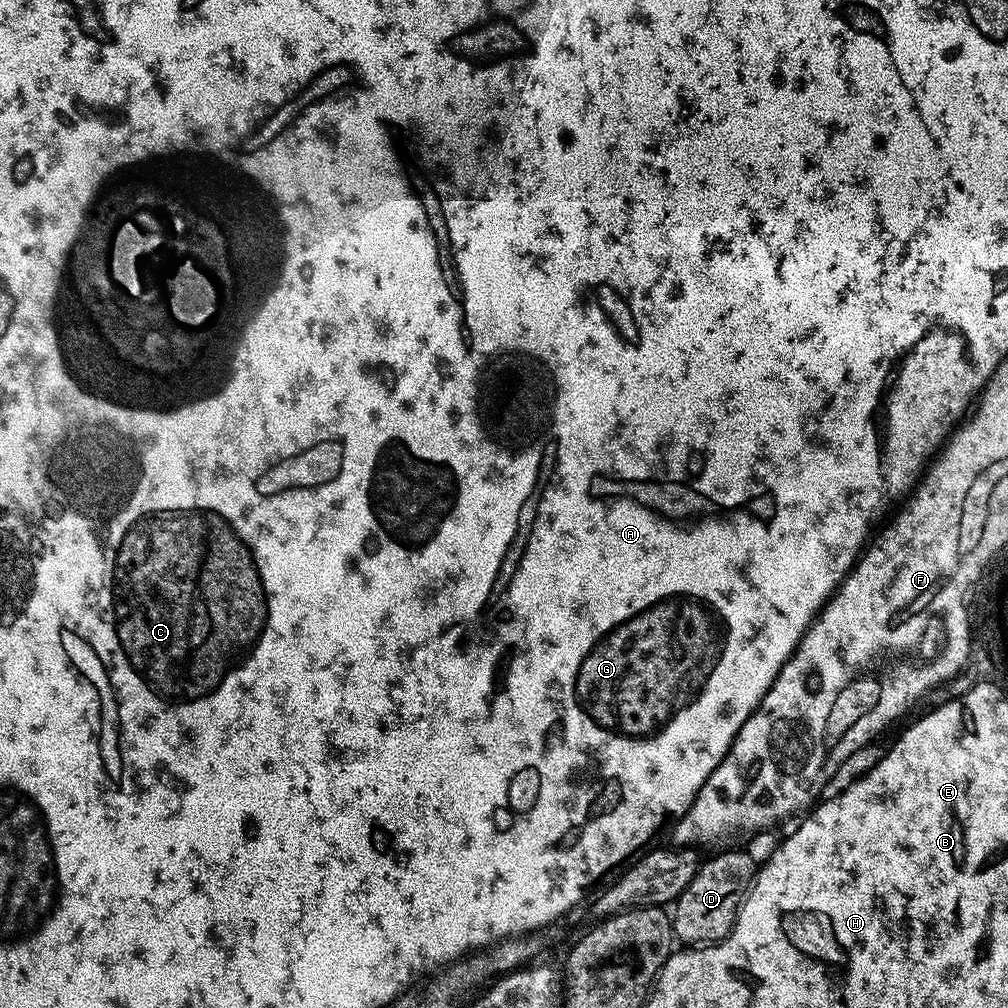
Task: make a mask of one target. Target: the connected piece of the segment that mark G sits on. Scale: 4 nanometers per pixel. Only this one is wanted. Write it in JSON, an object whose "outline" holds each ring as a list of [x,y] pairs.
{"outline":[[[687,590],[656,596],[655,602],[644,604],[637,612],[625,614],[624,620],[616,620],[614,626],[603,628],[600,636],[586,646],[584,657],[569,678],[576,712],[609,738],[652,744],[680,720],[680,712],[692,712],[704,700],[704,648],[728,648],[728,644],[732,644],[732,624],[728,624],[728,616],[716,608],[709,596],[696,596]]]}

